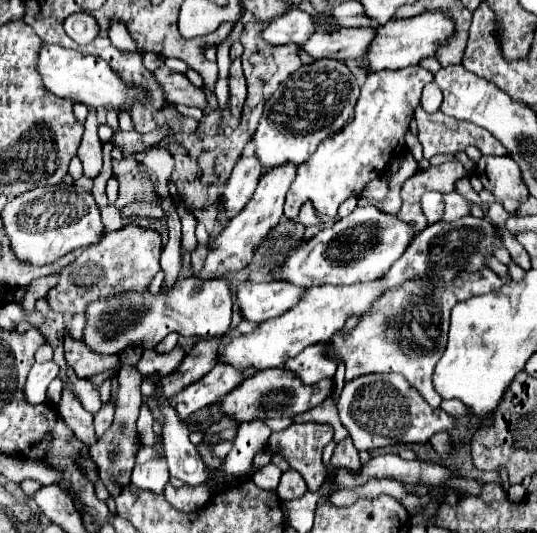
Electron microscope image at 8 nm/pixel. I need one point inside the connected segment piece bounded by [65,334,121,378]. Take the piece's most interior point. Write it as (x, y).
(87, 363)

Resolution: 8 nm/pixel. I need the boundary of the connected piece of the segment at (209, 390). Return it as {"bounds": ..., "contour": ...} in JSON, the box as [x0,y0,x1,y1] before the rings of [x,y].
{"bounds":[171,364,255,420],"contour":[[[217,364],[209,374],[205,374],[195,384],[183,388],[179,394],[171,398],[171,404],[179,412],[183,420],[187,420],[193,412],[201,410],[203,406],[209,406],[217,400],[221,400],[225,394],[233,392],[247,376],[251,376],[255,370],[233,370],[233,366],[221,366]]]}

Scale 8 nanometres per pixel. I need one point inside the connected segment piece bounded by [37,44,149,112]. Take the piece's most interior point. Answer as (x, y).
(84, 78)

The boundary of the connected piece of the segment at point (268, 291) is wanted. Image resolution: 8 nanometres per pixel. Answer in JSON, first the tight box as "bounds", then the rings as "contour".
{"bounds":[235,282,305,322],"contour":[[[241,282],[235,286],[239,308],[243,312],[243,318],[253,322],[265,322],[271,318],[277,318],[277,314],[287,312],[305,290],[301,286],[289,286],[289,282]]]}

